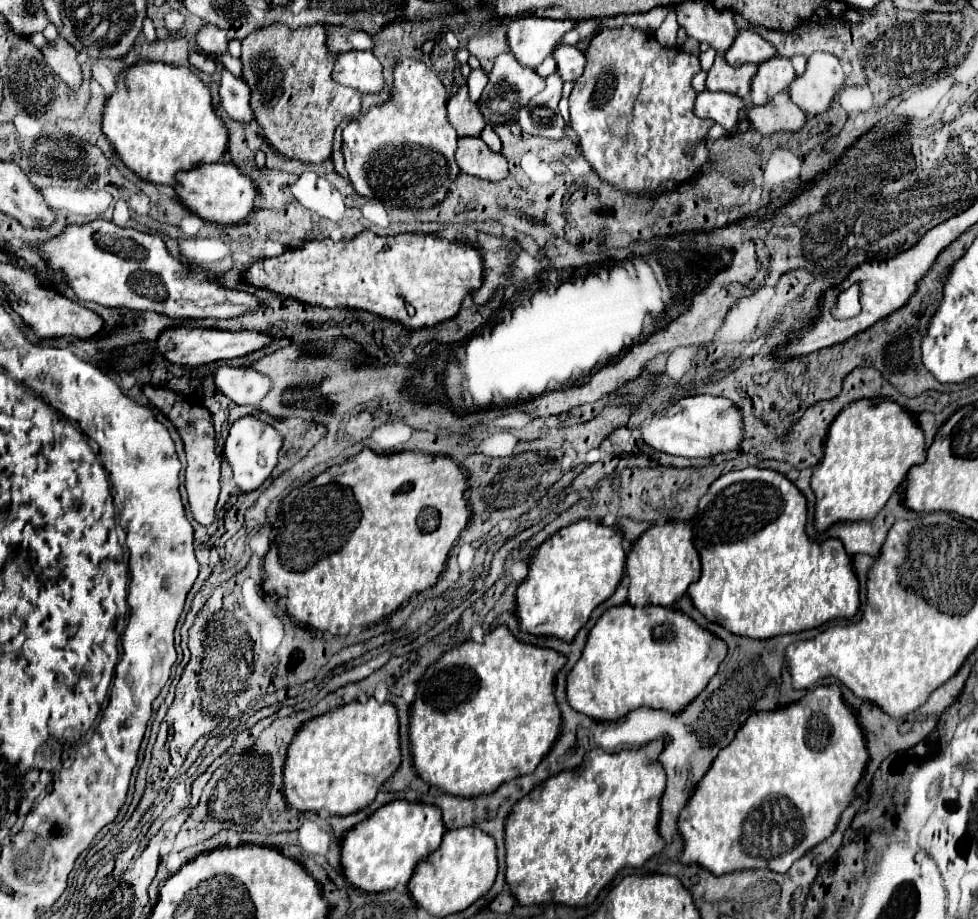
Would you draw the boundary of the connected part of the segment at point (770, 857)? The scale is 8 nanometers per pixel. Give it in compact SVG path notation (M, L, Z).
M836 685L816 687L814 691L810 691L806 697L802 697L800 701L796 701L792 705L748 717L748 723L744 723L744 727L738 729L736 739L728 747L724 747L724 751L720 751L720 755L716 757L716 763L712 763L712 767L708 769L708 775L704 775L704 779L700 779L700 783L696 785L696 791L692 793L692 799L688 801L688 807L680 815L680 833L684 835L684 853L680 857L682 863L698 863L716 875L742 871L742 869L772 869L778 873L786 873L794 861L798 861L804 853L808 853L812 847L826 841L834 833L840 815L858 797L856 787L864 777L868 759L870 759L870 755L868 755L862 725L856 719L854 711L846 705L846 701Z

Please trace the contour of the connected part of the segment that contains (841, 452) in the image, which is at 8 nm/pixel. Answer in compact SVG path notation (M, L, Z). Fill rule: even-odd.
M862 399L846 407L832 423L828 439L824 443L824 459L818 463L812 475L812 489L816 493L816 529L826 531L838 521L872 521L880 507L890 499L898 485L906 479L910 467L924 463L926 459L926 439L914 417L894 401Z

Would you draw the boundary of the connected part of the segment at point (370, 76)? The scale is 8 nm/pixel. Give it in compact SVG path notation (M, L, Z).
M348 51L340 55L332 79L360 93L380 93L384 87L382 65L370 51Z

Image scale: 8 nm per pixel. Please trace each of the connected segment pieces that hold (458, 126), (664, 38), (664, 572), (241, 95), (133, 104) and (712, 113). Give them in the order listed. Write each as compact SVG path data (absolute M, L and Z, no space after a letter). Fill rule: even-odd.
M460 87L448 101L448 121L456 129L458 137L478 137L486 127L486 119L480 115L476 103L468 99L468 89Z
M670 9L668 17L664 19L664 23L658 27L658 31L654 33L656 41L662 43L664 47L674 47L676 45L676 31L678 31L678 21L676 21L676 11Z
M682 521L652 525L640 539L634 541L626 559L626 575L630 605L674 607L688 587L700 577L700 559L692 539L692 525Z
M222 71L222 83L220 83L220 99L224 111L230 115L230 119L238 123L254 123L254 111L250 107L252 91L244 83L244 79L234 77L230 71Z
M144 63L126 71L126 83L116 81L116 91L106 101L102 131L122 163L140 179L154 185L176 187L178 171L192 171L204 163L220 163L228 151L228 129L214 113L210 89L188 67Z
M702 91L698 93L694 111L702 119L714 119L726 131L732 131L738 125L740 115L746 111L746 103L738 95Z

